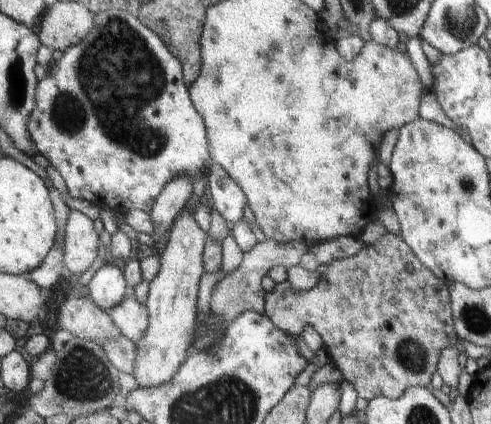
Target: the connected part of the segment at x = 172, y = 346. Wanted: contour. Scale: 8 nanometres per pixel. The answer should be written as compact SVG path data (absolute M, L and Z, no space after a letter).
M182 211L179 214L160 256L159 275L150 283L147 307L151 314L151 325L148 334L137 347L134 375L144 388L159 387L173 381L185 365L188 348L194 340L198 280L205 272L204 252L208 238L195 218L195 213Z

